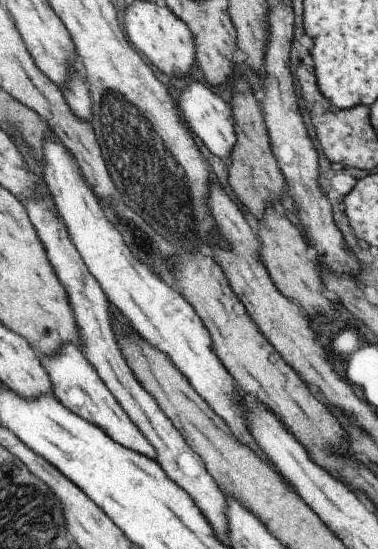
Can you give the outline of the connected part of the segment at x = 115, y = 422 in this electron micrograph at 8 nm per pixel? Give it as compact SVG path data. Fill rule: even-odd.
M64 343L60 347L60 351L48 355L48 357L39 356L39 358L44 365L44 369L48 371L54 395L66 409L74 412L78 417L86 419L88 423L100 427L118 445L122 445L130 451L138 451L146 457L154 457L154 447L150 445L150 441L144 435L141 435L141 431L132 423L132 419L122 409L114 395L110 393L106 384L96 373L94 366L87 361L85 355L82 355L79 347L76 347L74 343L70 343L70 345Z

